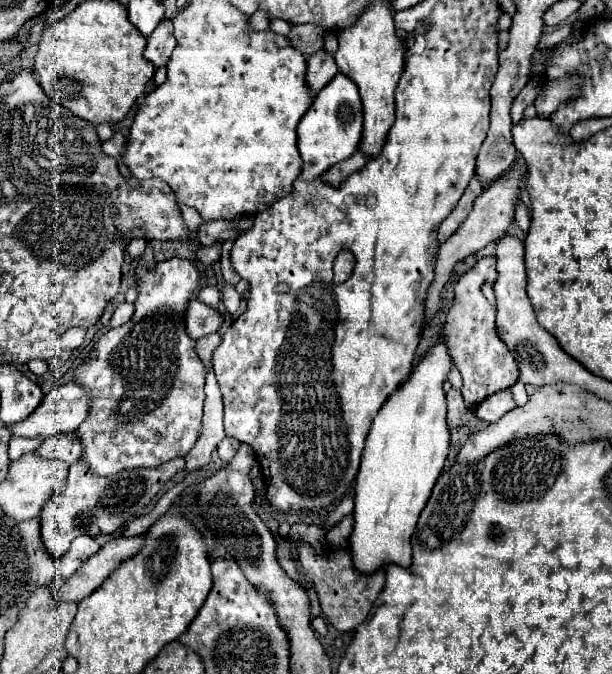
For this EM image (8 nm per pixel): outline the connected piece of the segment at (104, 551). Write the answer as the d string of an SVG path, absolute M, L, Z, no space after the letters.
M144 536L132 538L112 538L108 540L96 556L92 556L84 566L72 574L72 578L62 580L62 584L52 582L52 594L58 602L80 602L82 598L90 596L108 574L126 558L134 556L144 544Z

